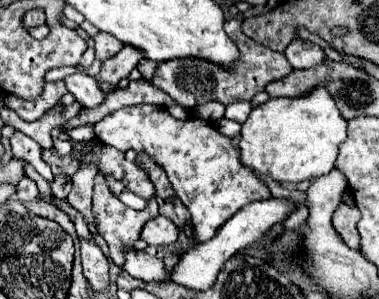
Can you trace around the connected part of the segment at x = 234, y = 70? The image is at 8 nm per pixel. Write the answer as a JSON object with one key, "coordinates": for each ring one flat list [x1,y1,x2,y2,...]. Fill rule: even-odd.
{"coordinates":[[238,20,226,22,226,34,240,50,240,56,236,64,232,64,232,68,220,68,218,64,208,64,208,60,192,60,192,58,166,60,164,64,156,66,152,84,168,92,178,104,194,108,210,100,218,100,222,104,230,104,234,100,250,100,254,94,262,92,268,82,284,78,292,72,292,66,288,64,284,54,274,52,262,44,256,44,252,38,246,38,240,30]]}

